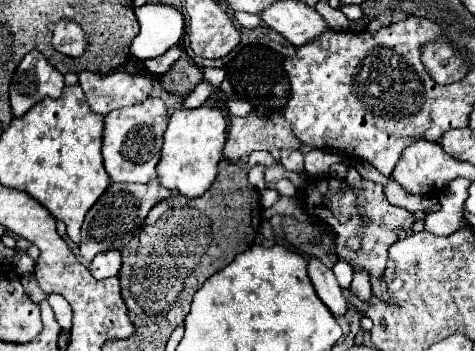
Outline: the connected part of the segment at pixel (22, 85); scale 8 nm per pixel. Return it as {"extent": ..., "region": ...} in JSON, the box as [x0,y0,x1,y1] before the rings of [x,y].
{"extent":[11,52,63,118],"region":[[[29,52],[17,66],[11,80],[13,118],[23,116],[43,98],[59,98],[63,88],[63,74],[57,72],[43,54]]]}

